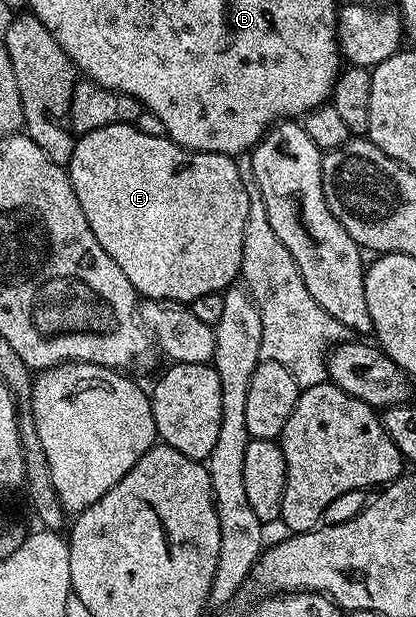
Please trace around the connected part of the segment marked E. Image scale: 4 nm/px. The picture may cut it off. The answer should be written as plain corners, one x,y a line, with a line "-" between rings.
110,124
102,128
94,128
94,132
82,136
78,140
72,153
72,159
66,163
70,184
74,188
74,196
78,196
78,204
82,204
82,213
86,215
86,224
90,224
90,232
94,232
94,236
98,236
98,244
102,244
102,248
106,248
110,260
114,260
114,264
118,264
118,268
122,268
122,272
126,272
126,280
130,280
137,295
144,298
161,298
171,302
190,304
194,300
198,300
198,296
206,296
206,292
218,294
227,290
241,277
240,265
242,264
244,233
250,212
246,184
242,184
242,176
238,176
236,158
227,154
188,150
167,136
161,136
159,133
157,133
158,135
147,134
146,131
139,130
140,128
136,124
131,126

